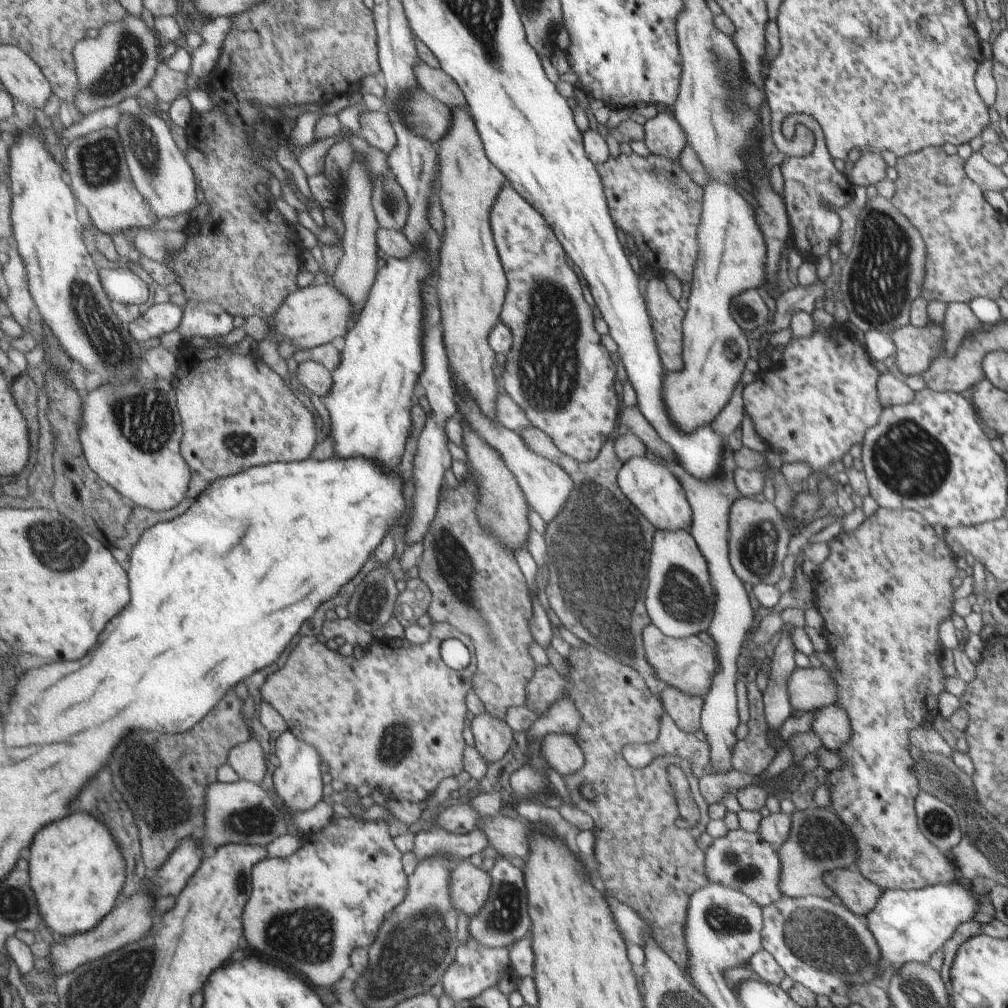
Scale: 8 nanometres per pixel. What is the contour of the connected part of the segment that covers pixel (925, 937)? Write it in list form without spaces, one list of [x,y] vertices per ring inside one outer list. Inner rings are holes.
[[[956,880],[944,885],[932,885],[922,889],[883,889],[874,907],[863,916],[878,947],[879,958],[876,962],[876,972],[881,974],[887,968],[893,968],[895,972],[906,963],[927,963],[929,956],[943,946],[945,940],[950,938],[960,922],[973,918],[975,909],[978,909],[978,899],[972,886],[967,890],[960,886]]]

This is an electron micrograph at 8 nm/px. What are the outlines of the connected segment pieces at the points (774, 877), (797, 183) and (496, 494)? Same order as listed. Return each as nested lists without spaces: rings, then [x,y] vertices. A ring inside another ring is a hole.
[[[739,828],[728,830],[725,836],[713,839],[704,851],[703,874],[708,882],[741,891],[760,907],[770,905],[782,896],[778,887],[779,873],[781,860],[778,853],[757,833],[751,834]]]
[[[798,114],[789,115],[783,119],[781,123],[781,135],[785,139],[790,139],[794,135],[795,126],[804,126],[813,134],[814,146],[813,150],[805,156],[790,156],[782,160],[780,164],[780,171],[783,178],[783,198],[787,198],[787,210],[791,210],[791,232],[792,242],[797,251],[798,257],[803,262],[814,262],[819,256],[827,255],[828,248],[837,244],[837,236],[839,236],[839,216],[833,212],[831,208],[839,208],[845,206],[851,202],[853,198],[853,187],[849,183],[849,180],[844,177],[843,173],[837,171],[833,165],[832,156],[826,149],[824,143],[824,134],[821,127],[817,124],[816,120],[813,120],[810,116],[799,116]],[[823,198],[829,205],[828,208],[820,206],[819,199]]]
[[[461,422],[461,431],[464,442],[464,452],[469,468],[477,476],[477,490],[479,490],[479,503],[476,509],[478,521],[495,535],[500,543],[507,543],[513,549],[519,544],[526,546],[524,540],[530,528],[529,519],[526,517],[527,502],[522,490],[518,486],[514,475],[503,464],[502,458],[492,448],[489,448],[473,431]]]

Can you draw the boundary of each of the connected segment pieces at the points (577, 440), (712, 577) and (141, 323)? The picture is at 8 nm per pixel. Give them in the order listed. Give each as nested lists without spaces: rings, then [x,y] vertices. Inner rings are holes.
[[[509,182],[502,187],[489,216],[494,245],[506,278],[506,291],[498,316],[511,333],[511,350],[505,353],[499,384],[524,412],[531,427],[546,434],[559,452],[576,461],[593,460],[611,434],[617,420],[617,396],[613,392],[615,366],[593,330],[593,316],[581,296],[577,276],[565,260],[565,250],[546,219]]]
[[[725,443],[718,477],[703,480],[685,472],[681,465],[662,462],[684,490],[692,516],[688,532],[705,559],[710,585],[718,596],[715,613],[705,630],[714,642],[717,670],[707,694],[702,698],[700,710],[700,729],[705,735],[705,742],[710,750],[710,765],[713,773],[726,773],[733,768],[732,754],[738,741],[733,733],[738,723],[733,685],[740,678],[736,671],[739,647],[753,620],[747,592],[743,589],[742,582],[734,575],[728,561],[728,510],[735,497],[738,496],[733,477],[736,464],[732,454],[731,448]]]
[[[175,304],[151,305],[137,320],[127,326],[139,344],[167,332],[176,332],[182,323],[184,310]]]

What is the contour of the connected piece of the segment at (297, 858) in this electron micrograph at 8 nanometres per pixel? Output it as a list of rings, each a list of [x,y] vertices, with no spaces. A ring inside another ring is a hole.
[[[335,818],[329,828],[327,829],[327,834],[329,834],[329,840],[333,840],[333,846],[329,846],[329,850],[319,850],[319,833],[313,833],[310,836],[303,838],[300,848],[293,854],[285,858],[273,858],[266,859],[265,861],[257,864],[253,868],[251,875],[252,878],[252,893],[250,896],[250,901],[247,903],[247,906],[244,910],[243,915],[243,926],[244,926],[244,938],[247,938],[249,946],[255,948],[257,952],[265,954],[267,958],[271,960],[277,960],[281,964],[289,964],[291,968],[295,968],[297,972],[305,974],[309,978],[311,984],[315,986],[333,986],[335,982],[339,982],[345,974],[345,970],[351,966],[351,953],[353,950],[361,947],[362,949],[367,949],[369,944],[373,943],[373,938],[383,922],[383,916],[387,912],[392,912],[393,908],[397,906],[406,896],[405,890],[405,874],[401,870],[401,853],[397,852],[397,848],[391,844],[391,838],[387,836],[388,826],[385,822],[381,820],[376,820],[377,824],[367,824],[362,821],[354,821],[353,819],[345,819],[345,821],[351,821],[351,828],[343,828],[341,824],[341,819]],[[327,854],[329,858],[325,860],[325,864],[321,868],[313,868],[313,864],[307,864],[307,862],[317,862],[317,856],[323,856]]]

